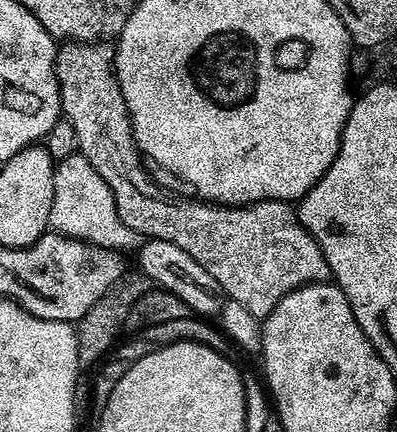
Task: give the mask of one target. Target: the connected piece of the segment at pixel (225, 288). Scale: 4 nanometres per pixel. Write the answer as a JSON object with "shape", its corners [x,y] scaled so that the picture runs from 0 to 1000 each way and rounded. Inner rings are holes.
{"shape":[[[159,97],[154,106],[144,111],[136,132],[136,157],[141,160],[141,178],[146,181],[146,204],[151,206],[156,266],[161,269],[164,282],[176,285],[181,299],[191,299],[196,350],[227,375],[232,391],[242,391],[242,400],[252,400],[252,410],[262,410],[262,419],[272,419],[272,438],[282,442],[282,456],[292,470],[292,493],[302,493],[302,512],[312,512],[312,521],[322,521],[322,530],[343,530],[343,539],[353,539],[368,553],[433,558],[433,567],[463,576],[463,586],[474,586],[474,595],[484,595],[484,604],[499,606],[531,641],[544,641],[544,650],[559,662],[559,678],[569,692],[605,697],[605,706],[615,706],[615,715],[625,715],[625,725],[642,729],[652,743],[668,738],[675,725],[685,725],[690,708],[695,708],[725,678],[736,678],[748,669],[748,664],[768,664],[776,655],[809,655],[834,644],[831,616],[816,595],[816,586],[806,576],[806,567],[783,549],[781,535],[766,530],[766,521],[751,507],[748,486],[743,486],[728,468],[705,461],[668,461],[652,470],[625,470],[607,479],[574,479],[554,470],[521,470],[516,465],[501,465],[496,458],[476,456],[479,461],[458,461],[451,470],[436,470],[436,465],[428,463],[383,417],[378,417],[375,400],[358,389],[358,377],[363,380],[360,361],[338,331],[338,310],[332,308],[332,289],[327,287],[327,264],[317,250],[312,215],[302,215],[302,197],[297,194],[297,178],[287,160],[287,109],[280,106],[275,97]]]}

